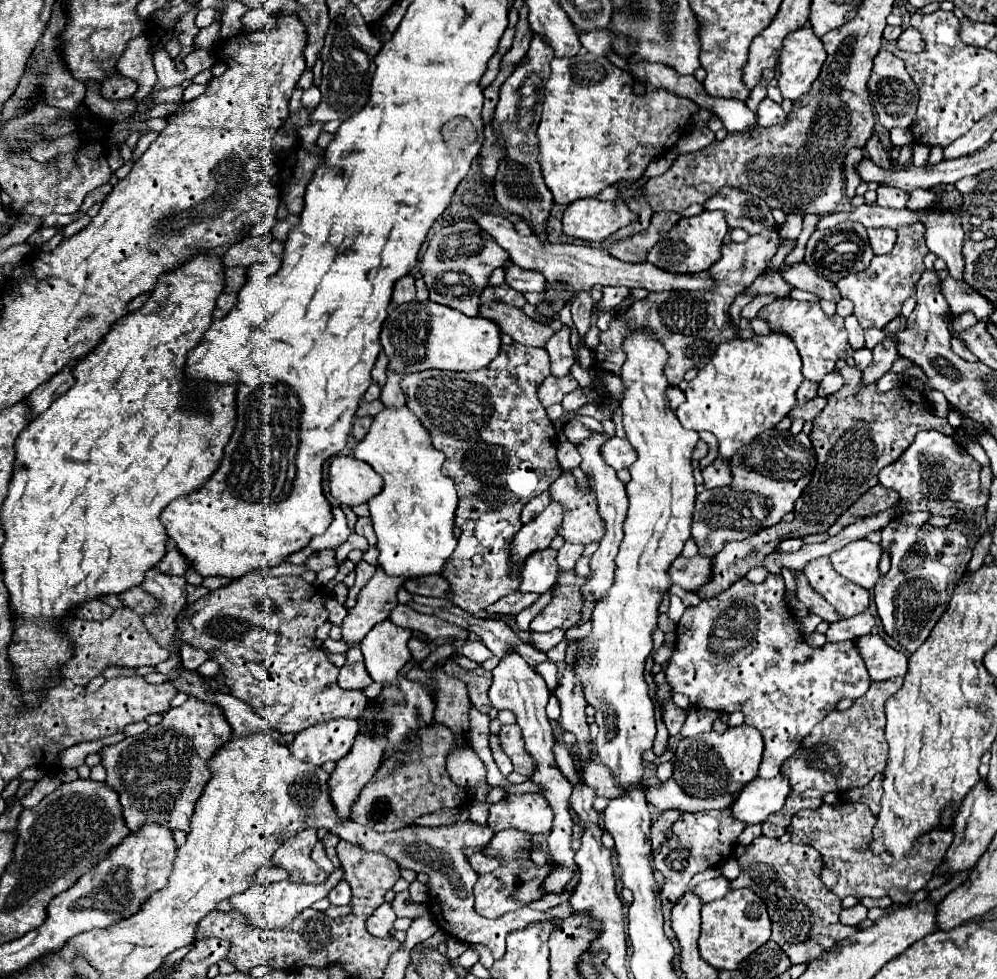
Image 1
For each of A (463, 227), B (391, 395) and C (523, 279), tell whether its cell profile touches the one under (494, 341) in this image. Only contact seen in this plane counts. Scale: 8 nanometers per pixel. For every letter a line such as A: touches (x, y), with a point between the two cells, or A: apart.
A: touches (451, 308)
B: touches (394, 372)
C: apart

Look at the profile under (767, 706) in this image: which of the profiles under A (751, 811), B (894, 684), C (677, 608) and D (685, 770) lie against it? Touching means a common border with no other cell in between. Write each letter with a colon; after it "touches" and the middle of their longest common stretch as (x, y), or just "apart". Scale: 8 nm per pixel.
A: touches (767, 778)
B: touches (804, 739)
C: touches (681, 616)
D: touches (763, 743)

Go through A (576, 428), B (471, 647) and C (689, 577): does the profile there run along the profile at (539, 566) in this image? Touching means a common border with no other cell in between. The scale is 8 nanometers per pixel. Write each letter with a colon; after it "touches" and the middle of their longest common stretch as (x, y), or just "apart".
A: apart
B: apart
C: apart

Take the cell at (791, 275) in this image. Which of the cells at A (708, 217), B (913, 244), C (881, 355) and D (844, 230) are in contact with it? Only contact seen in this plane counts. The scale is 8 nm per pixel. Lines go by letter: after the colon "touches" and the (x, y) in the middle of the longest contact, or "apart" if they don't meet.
A: apart
B: touches (838, 290)
C: apart
D: touches (818, 273)

